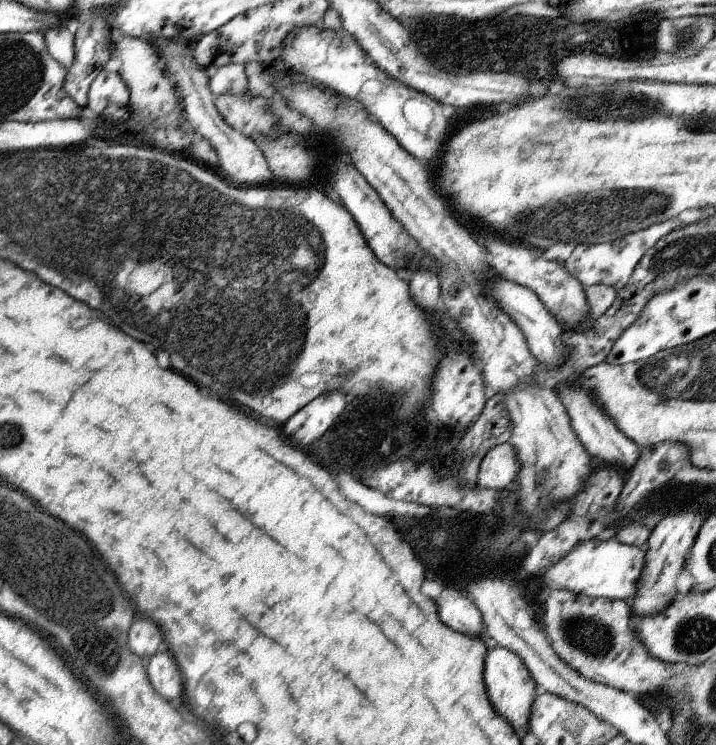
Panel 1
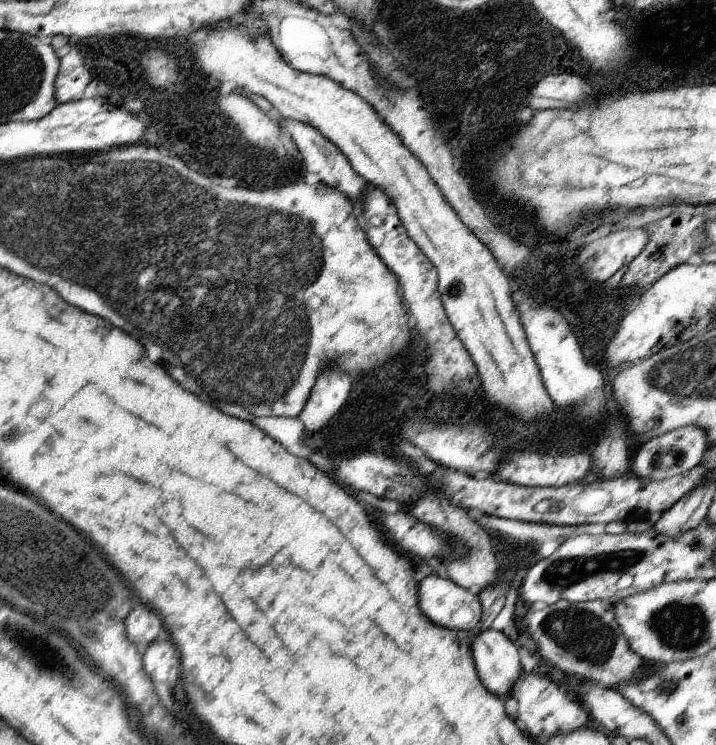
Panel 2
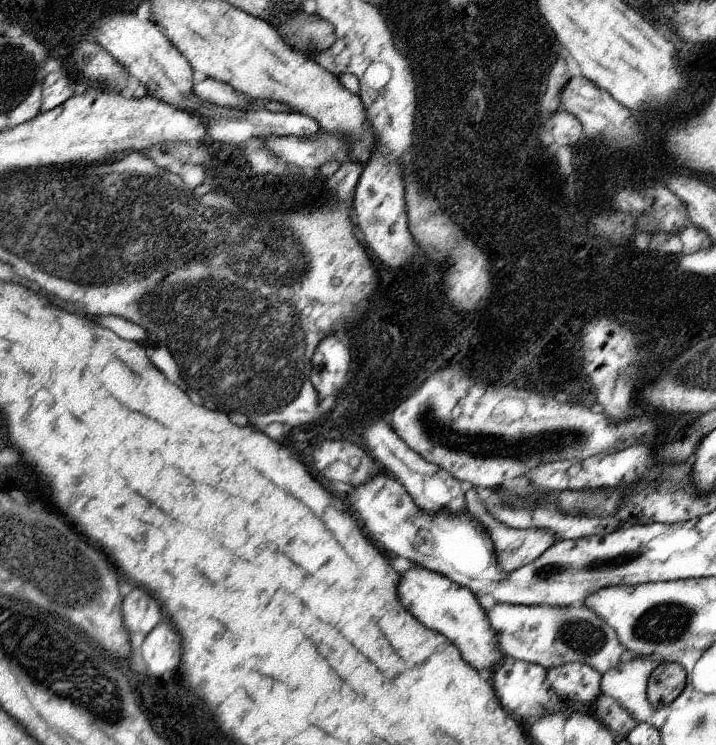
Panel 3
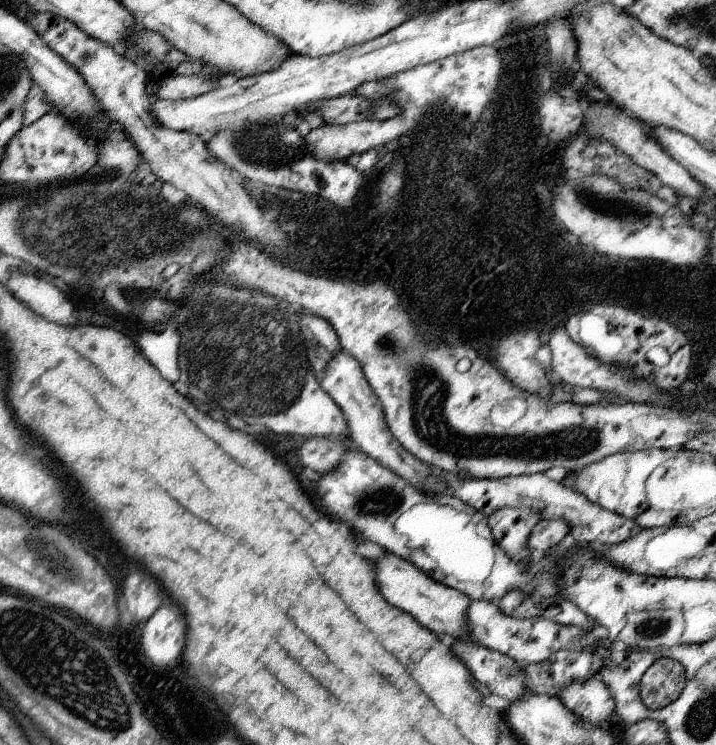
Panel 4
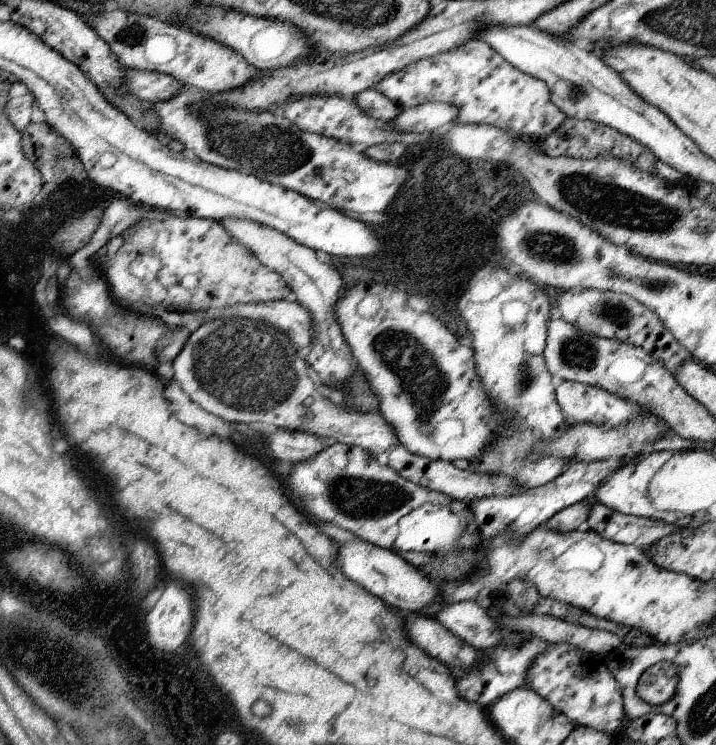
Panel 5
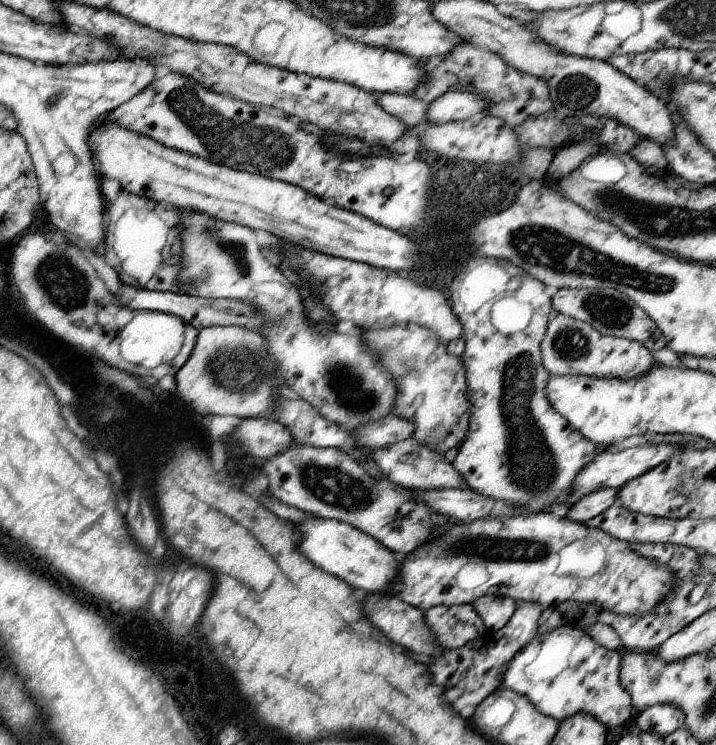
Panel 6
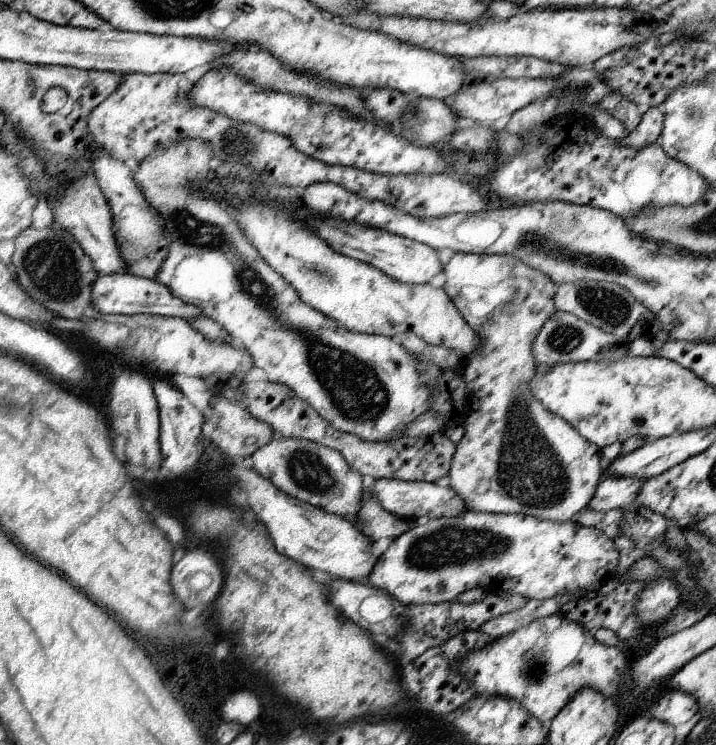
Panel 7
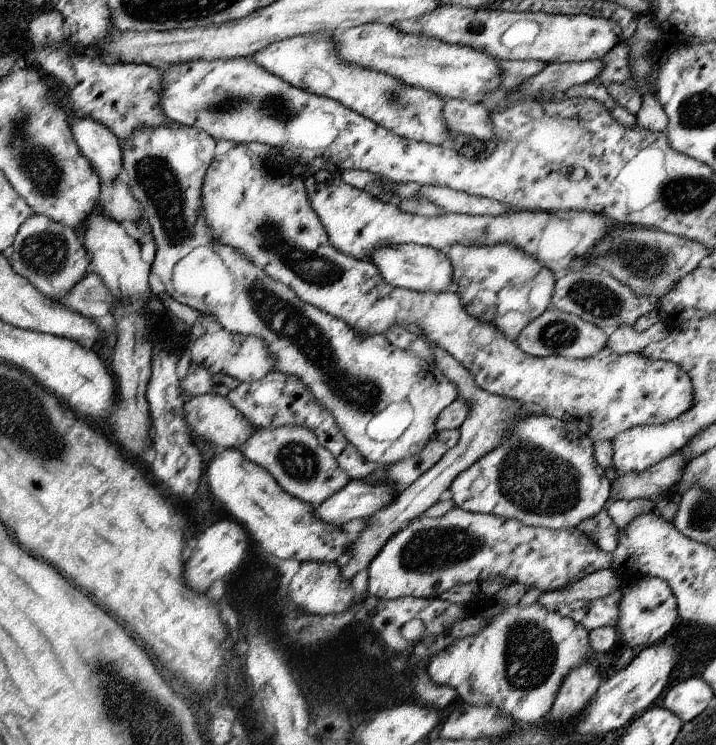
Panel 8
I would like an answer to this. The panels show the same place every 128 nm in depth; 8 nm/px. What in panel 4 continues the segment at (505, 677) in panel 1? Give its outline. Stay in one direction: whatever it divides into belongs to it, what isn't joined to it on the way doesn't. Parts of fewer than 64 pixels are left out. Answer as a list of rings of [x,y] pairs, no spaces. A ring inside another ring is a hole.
[[[386,552],[386,556],[378,560],[376,570],[378,588],[392,606],[398,606],[400,610],[412,614],[422,626],[426,626],[434,634],[448,634],[454,640],[462,638],[464,643],[475,642],[471,640],[470,631],[467,629],[467,614],[472,600],[466,594],[442,584],[415,564],[399,556],[392,556],[392,553]]]

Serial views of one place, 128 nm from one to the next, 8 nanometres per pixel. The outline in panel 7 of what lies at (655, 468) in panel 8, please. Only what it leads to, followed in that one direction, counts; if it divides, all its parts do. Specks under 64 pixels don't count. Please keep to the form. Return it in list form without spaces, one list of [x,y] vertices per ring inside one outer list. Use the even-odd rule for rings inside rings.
[[[603,459],[604,478],[598,484],[592,500],[586,509],[596,512],[608,512],[612,509],[624,509],[634,504],[636,495],[646,479],[636,477],[617,477],[609,470],[609,461]]]

